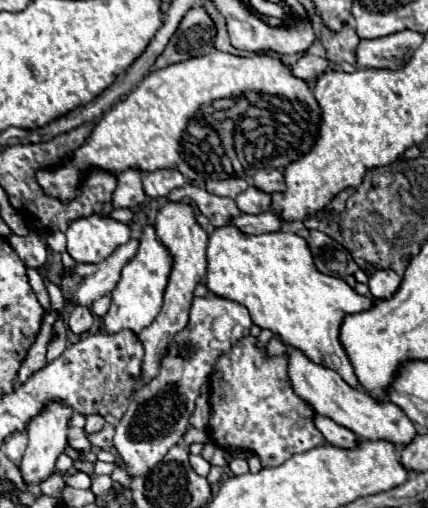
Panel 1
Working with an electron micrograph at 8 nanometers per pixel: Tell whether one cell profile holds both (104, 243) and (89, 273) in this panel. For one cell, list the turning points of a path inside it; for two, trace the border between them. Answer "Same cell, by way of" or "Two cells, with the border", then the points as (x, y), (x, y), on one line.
Two cells, with the border (77, 264), (99, 264), (110, 256), (118, 246), (125, 244), (131, 238)

